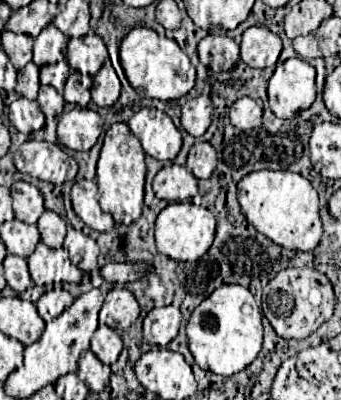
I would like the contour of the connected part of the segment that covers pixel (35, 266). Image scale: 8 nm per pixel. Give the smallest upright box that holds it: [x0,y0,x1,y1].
[28,244,89,286]

